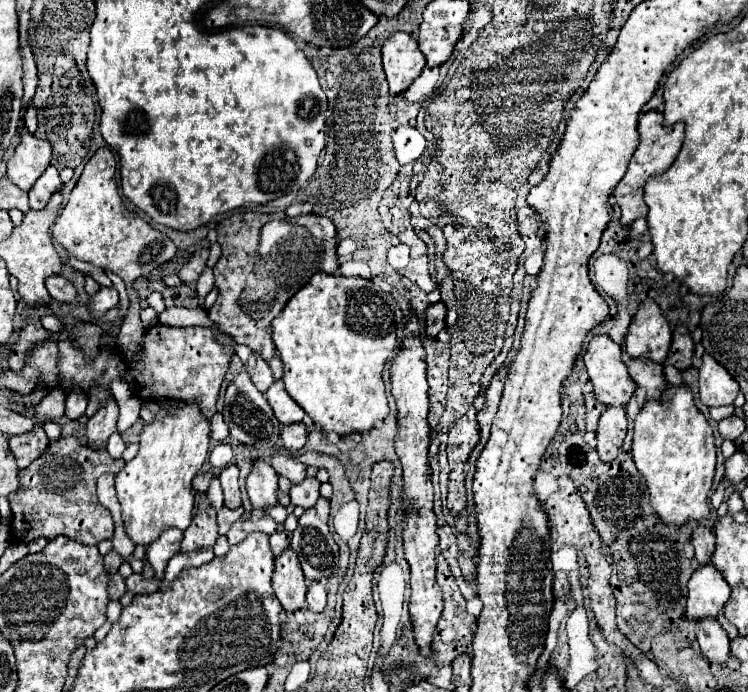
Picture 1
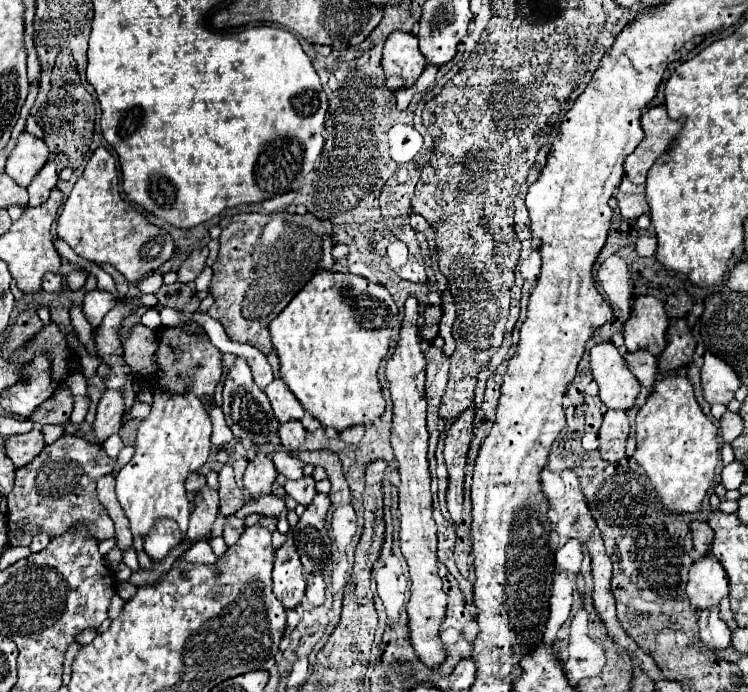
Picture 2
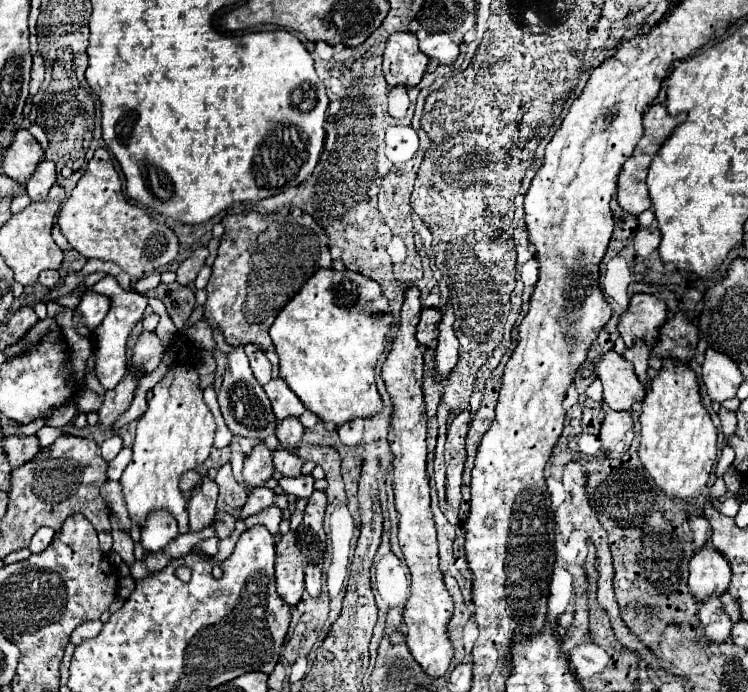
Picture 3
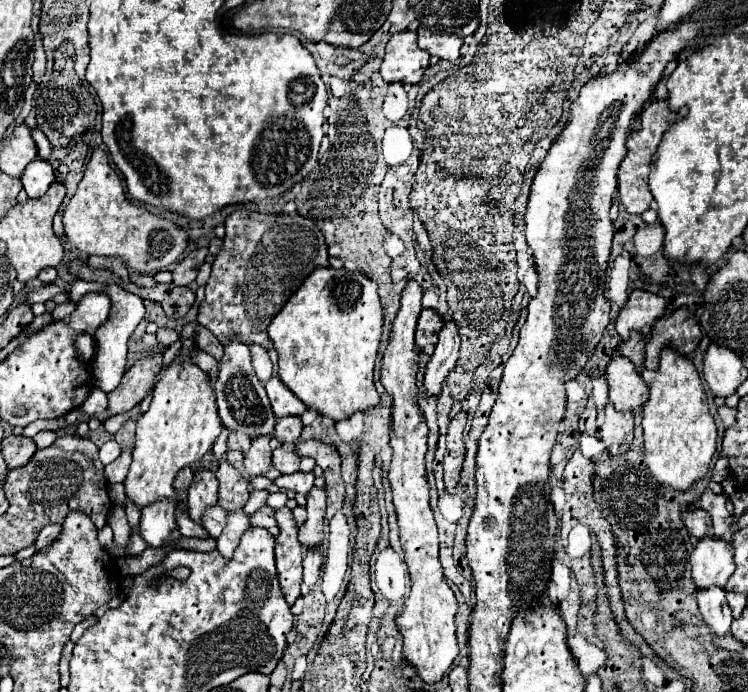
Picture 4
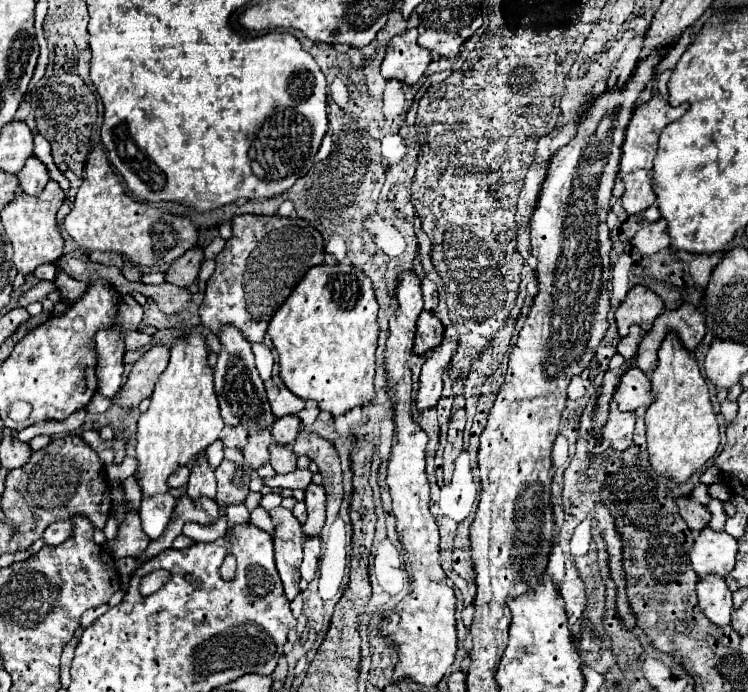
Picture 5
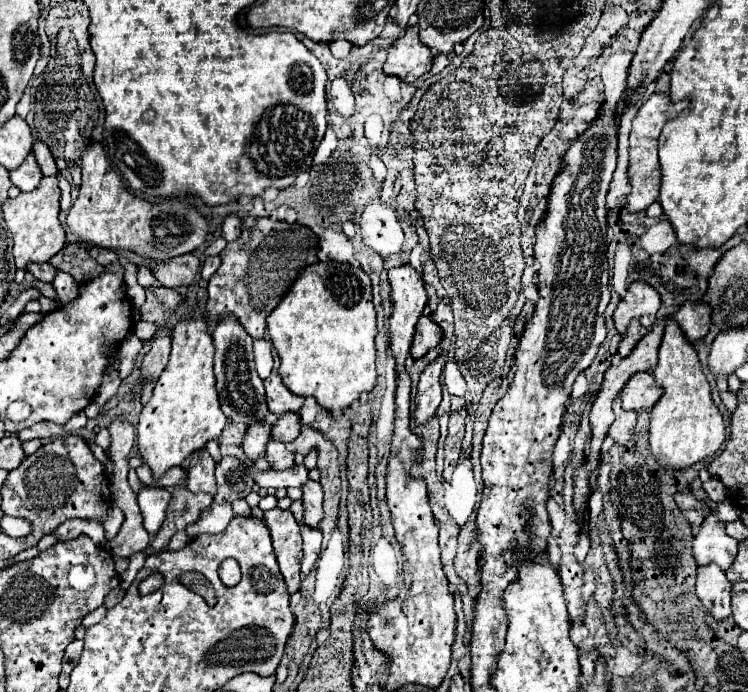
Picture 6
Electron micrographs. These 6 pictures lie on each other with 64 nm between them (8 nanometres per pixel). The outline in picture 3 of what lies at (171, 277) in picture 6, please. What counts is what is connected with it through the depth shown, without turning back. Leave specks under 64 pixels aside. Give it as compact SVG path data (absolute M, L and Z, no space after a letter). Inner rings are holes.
M206 246L196 248L196 250L192 252L192 256L186 258L186 260L178 266L178 270L176 270L176 282L180 282L180 284L190 284L190 282L194 282L194 278L198 276L200 268L202 268L204 262L206 262L206 256L208 256L208 248L206 248Z

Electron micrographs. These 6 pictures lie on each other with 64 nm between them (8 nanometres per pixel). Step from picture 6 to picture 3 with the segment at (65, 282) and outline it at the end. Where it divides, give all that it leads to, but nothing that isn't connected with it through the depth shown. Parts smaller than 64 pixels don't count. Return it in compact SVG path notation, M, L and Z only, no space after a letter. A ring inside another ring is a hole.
M112 276L102 278L90 290L98 292L98 294L104 294L104 296L108 296L112 300L112 306L110 306L108 316L104 318L104 324L94 330L96 376L98 376L100 384L104 386L104 390L112 390L114 386L118 385L120 380L122 380L122 376L128 370L128 364L126 364L126 340L128 340L132 328L142 320L142 316L146 312L146 306L148 306L148 298L138 294L138 292L134 292L134 290L122 290L120 284Z

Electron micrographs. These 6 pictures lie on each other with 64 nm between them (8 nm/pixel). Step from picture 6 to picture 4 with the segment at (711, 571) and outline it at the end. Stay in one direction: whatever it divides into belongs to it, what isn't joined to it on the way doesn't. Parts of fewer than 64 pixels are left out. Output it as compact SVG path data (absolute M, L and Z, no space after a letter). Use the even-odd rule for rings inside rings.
M704 588L704 592L698 592L696 596L698 596L702 618L712 628L712 632L718 636L724 636L726 632L730 632L732 612L726 600L726 590L724 588Z

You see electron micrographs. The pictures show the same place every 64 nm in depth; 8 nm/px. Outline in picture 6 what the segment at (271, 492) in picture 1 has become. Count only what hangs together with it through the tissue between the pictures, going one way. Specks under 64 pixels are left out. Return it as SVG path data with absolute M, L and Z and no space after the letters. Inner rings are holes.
M264 420L264 424L250 424L244 434L242 448L244 448L246 456L254 462L258 456L264 456L268 440L270 440L270 424L266 420Z

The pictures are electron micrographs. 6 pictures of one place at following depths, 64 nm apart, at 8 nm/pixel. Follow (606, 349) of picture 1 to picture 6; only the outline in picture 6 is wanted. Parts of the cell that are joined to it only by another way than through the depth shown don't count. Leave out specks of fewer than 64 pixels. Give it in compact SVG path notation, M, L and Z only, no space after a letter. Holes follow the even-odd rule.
M650 372L634 374L620 392L622 408L624 410L652 410L654 404L660 400L662 388L656 384Z

